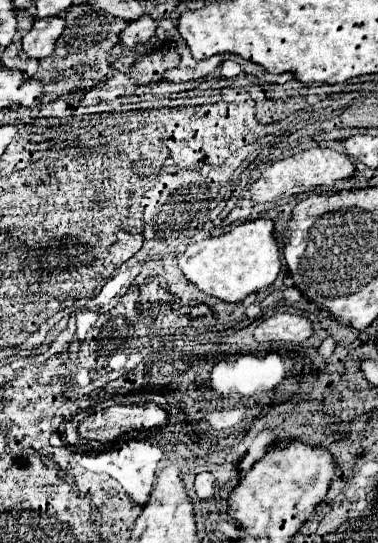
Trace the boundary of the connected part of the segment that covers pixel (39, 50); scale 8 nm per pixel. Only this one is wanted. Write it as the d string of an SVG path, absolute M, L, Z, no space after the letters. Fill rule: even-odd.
M62 17L38 19L34 27L22 39L22 51L32 59L44 59L52 55L56 41L64 29L66 21Z

